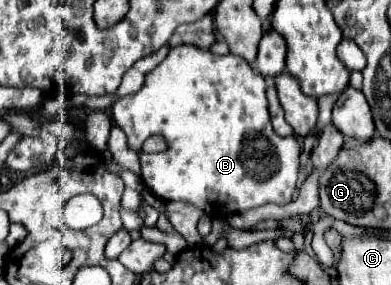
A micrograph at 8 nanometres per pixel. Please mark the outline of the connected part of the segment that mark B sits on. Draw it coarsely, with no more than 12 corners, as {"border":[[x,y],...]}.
{"border":[[170,48],[112,104],[144,186],[210,218],[296,192],[242,56]]}

